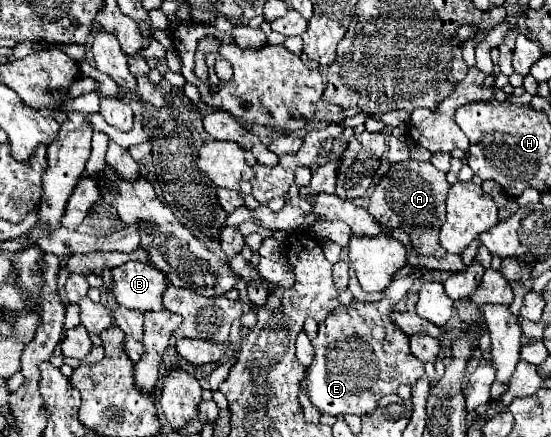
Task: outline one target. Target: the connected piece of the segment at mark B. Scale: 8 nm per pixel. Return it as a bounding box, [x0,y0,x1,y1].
[111,260,169,312]

